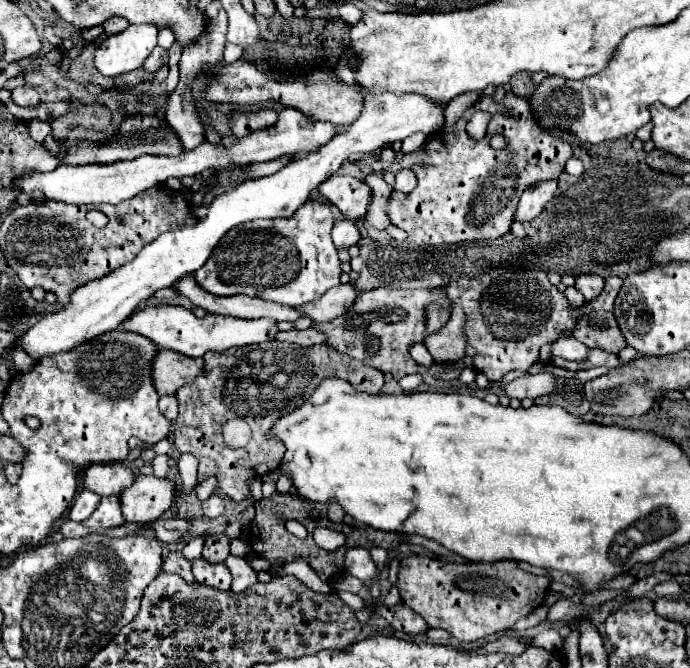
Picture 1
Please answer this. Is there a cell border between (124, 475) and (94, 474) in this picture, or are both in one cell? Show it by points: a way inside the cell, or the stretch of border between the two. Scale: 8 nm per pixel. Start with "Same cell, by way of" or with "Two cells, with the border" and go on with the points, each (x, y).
Same cell, by way of (111, 484)

